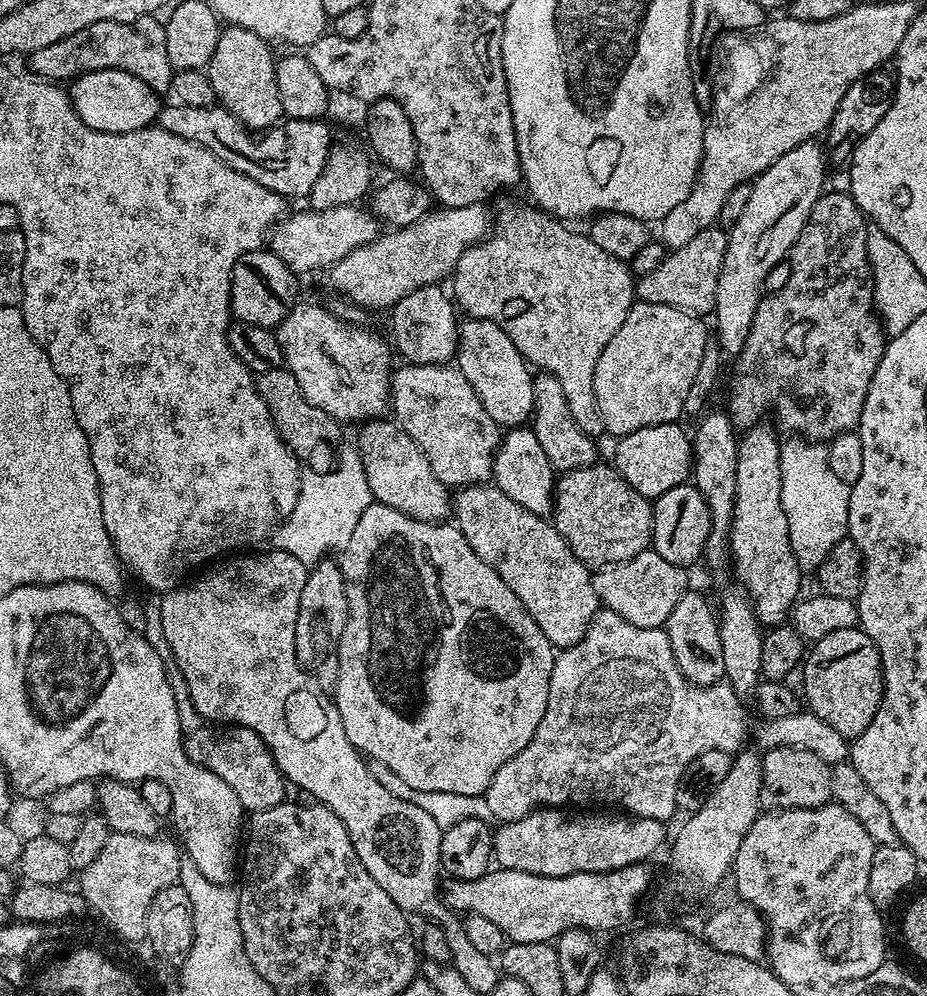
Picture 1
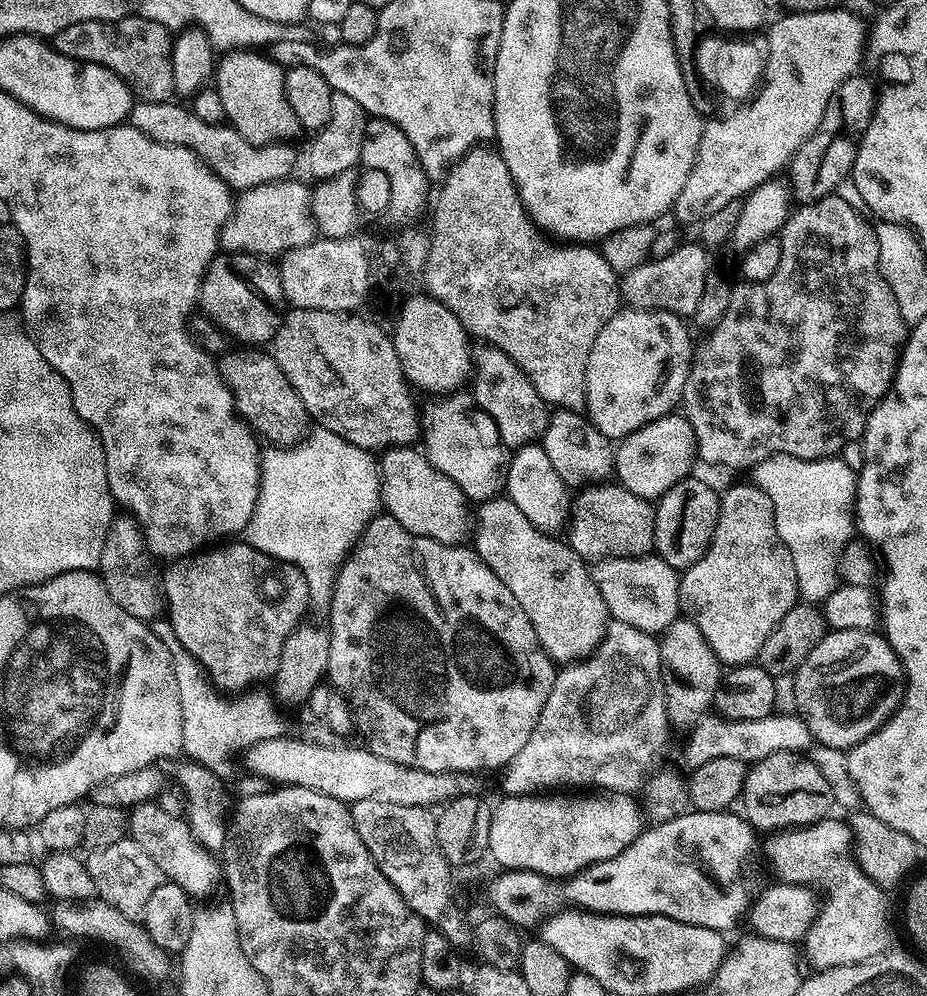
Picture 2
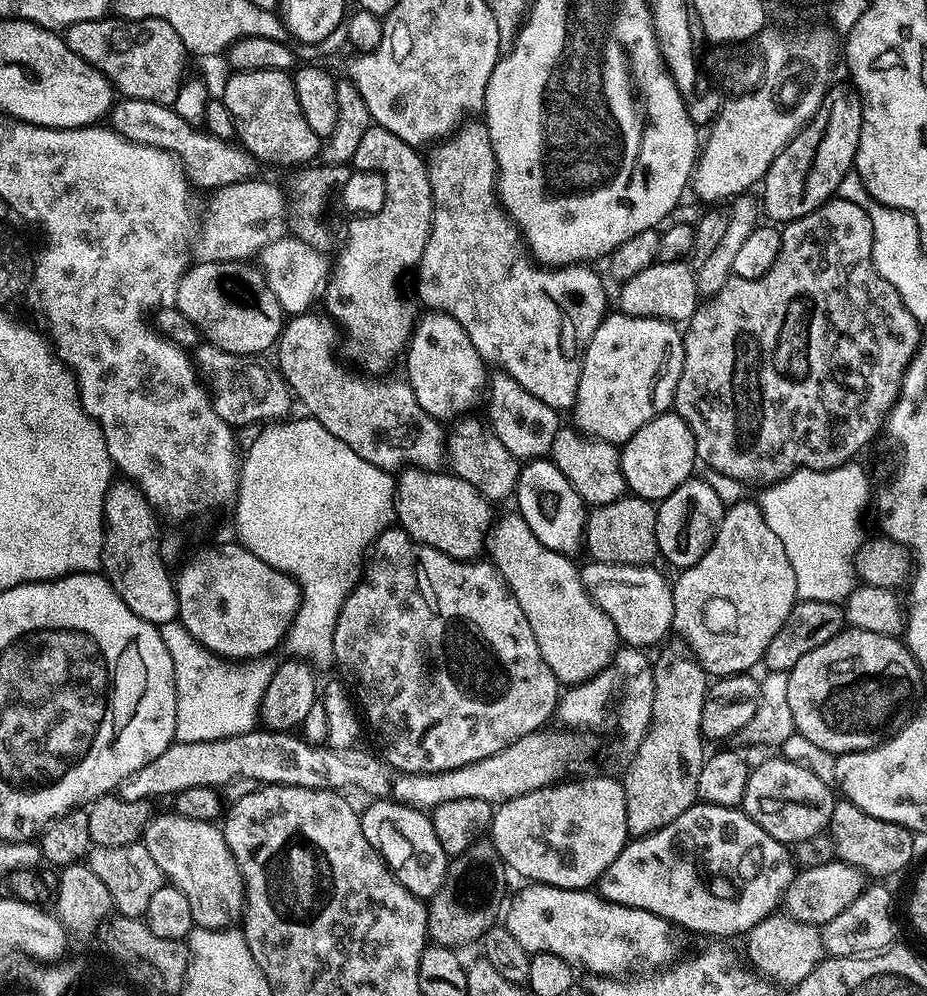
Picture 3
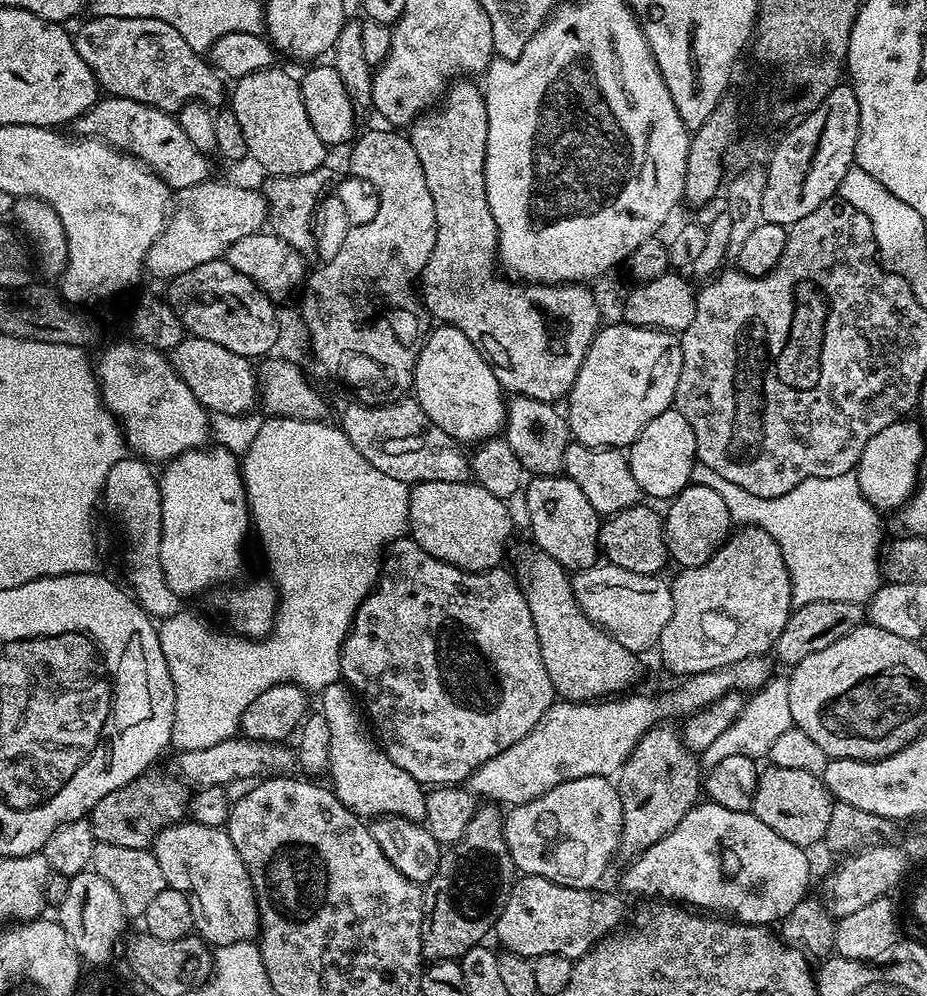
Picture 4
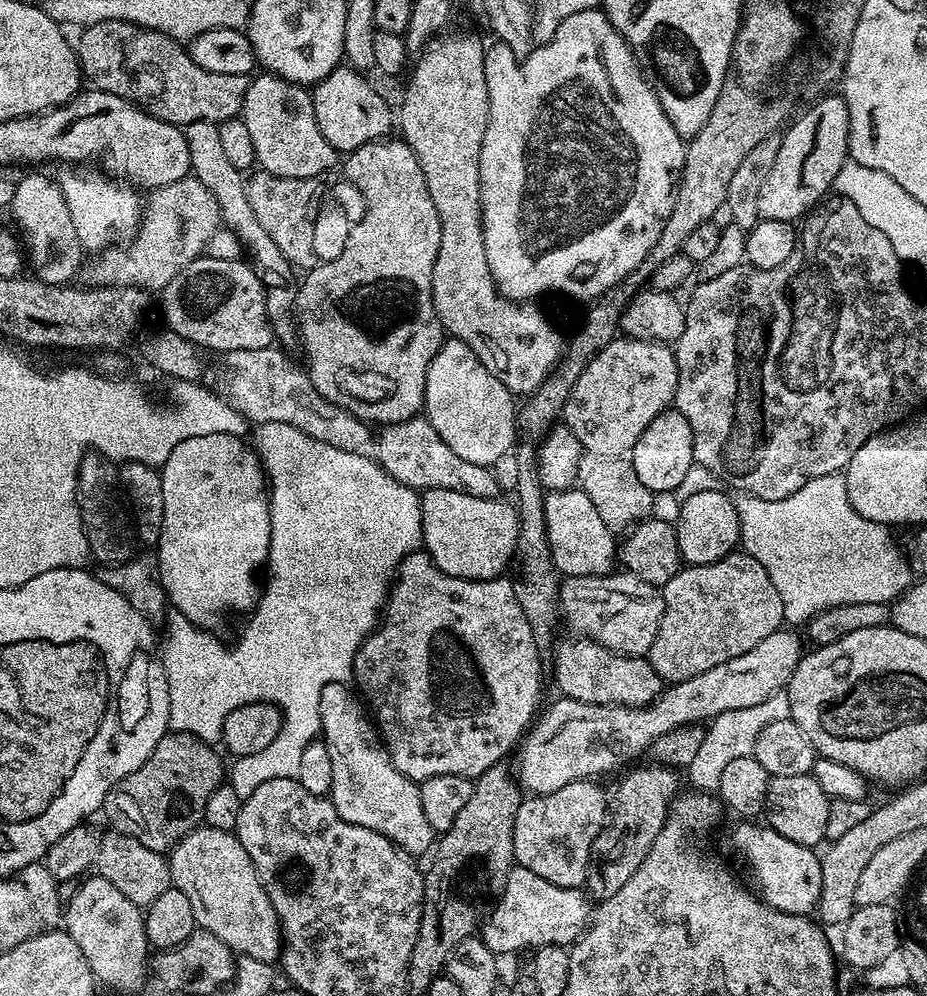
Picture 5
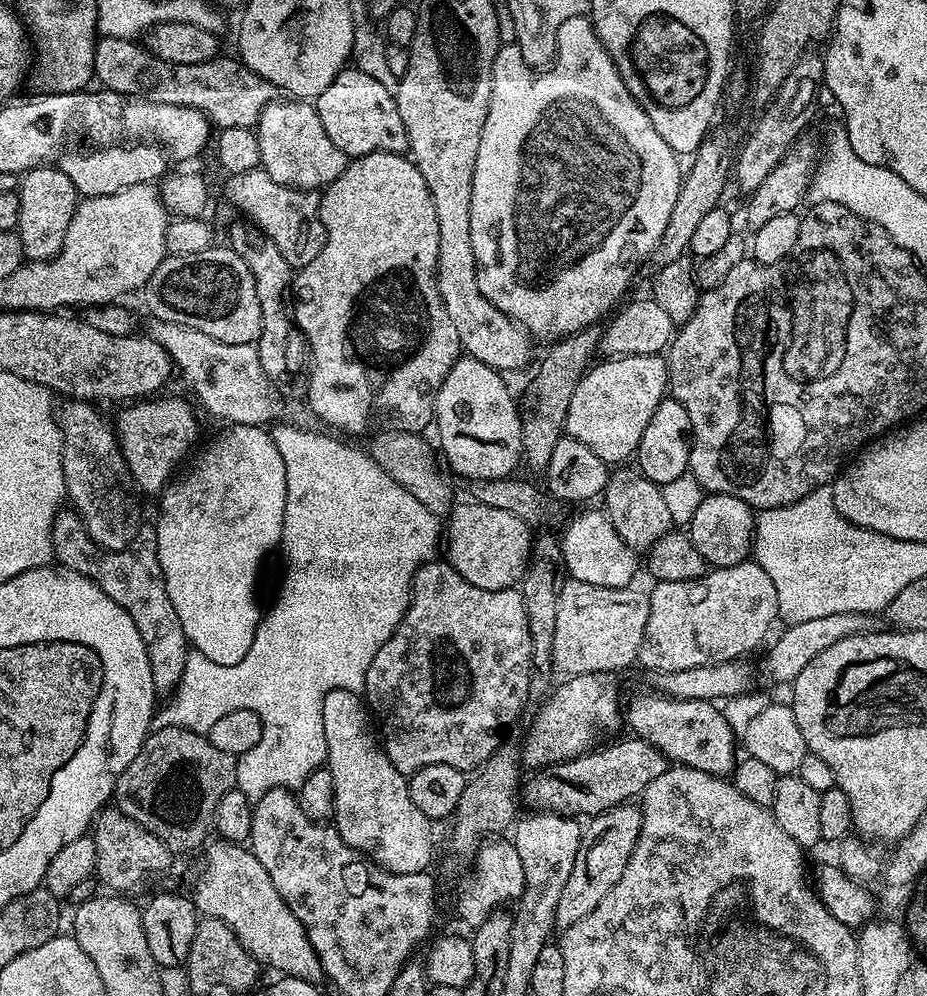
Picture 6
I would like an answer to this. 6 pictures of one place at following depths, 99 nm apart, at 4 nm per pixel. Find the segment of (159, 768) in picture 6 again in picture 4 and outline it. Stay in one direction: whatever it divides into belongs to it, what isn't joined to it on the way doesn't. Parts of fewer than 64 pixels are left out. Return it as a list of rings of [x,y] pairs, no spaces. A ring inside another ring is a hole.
[[[156,771],[136,777],[92,807],[90,819],[99,843],[151,849],[162,829],[179,824],[188,816],[189,785],[175,775],[163,776]]]

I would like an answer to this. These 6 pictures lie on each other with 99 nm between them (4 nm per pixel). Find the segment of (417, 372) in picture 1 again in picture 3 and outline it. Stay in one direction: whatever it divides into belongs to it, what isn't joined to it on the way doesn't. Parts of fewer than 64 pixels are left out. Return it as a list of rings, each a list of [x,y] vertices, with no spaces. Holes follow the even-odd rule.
[[[472,414],[457,419],[452,429],[446,432],[446,464],[451,475],[462,478],[480,492],[481,496],[489,502],[504,500],[516,491],[516,482],[522,464],[516,459],[502,442],[492,433],[491,428],[483,419],[475,420]],[[465,419],[465,420],[462,420]]]

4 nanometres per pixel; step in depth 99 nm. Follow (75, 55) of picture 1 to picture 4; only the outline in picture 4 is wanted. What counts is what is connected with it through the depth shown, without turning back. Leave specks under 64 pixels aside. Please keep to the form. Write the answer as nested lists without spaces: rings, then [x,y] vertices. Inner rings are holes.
[[[92,16],[77,32],[74,32],[74,39],[82,62],[90,66],[90,70],[96,76],[97,85],[107,95],[130,98],[134,102],[149,104],[158,110],[173,114],[179,113],[180,108],[192,100],[198,100],[209,106],[220,106],[216,104],[222,103],[223,100],[225,103],[225,81],[201,53],[186,46],[186,38],[182,38],[182,34],[178,34],[178,30],[170,26],[170,22],[162,22],[158,18]]]

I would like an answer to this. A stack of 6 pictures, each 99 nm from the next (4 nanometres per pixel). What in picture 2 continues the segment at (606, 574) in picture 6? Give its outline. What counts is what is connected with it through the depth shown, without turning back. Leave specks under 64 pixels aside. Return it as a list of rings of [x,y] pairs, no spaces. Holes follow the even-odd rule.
[[[539,443],[527,444],[511,453],[506,477],[506,496],[514,502],[514,506],[518,506],[518,510],[522,510],[522,514],[526,514],[526,518],[530,518],[530,522],[534,522],[534,526],[538,526],[538,530],[556,534],[560,527],[563,529],[569,523],[570,489],[562,482],[562,478],[558,478],[558,470],[554,470],[550,458],[546,458],[546,450]]]

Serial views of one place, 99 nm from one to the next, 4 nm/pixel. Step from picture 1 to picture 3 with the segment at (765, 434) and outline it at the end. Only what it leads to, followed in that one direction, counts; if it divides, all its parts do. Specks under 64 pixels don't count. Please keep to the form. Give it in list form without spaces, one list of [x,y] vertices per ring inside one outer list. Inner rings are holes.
[[[741,498],[734,504],[729,504],[724,509],[724,517],[718,526],[718,534],[714,538],[714,542],[710,546],[710,550],[706,550],[706,554],[694,566],[683,569],[679,573],[680,576],[674,580],[672,584],[672,601],[674,602],[674,614],[672,615],[672,626],[676,634],[692,649],[693,655],[700,661],[705,672],[709,677],[721,678],[726,676],[734,676],[740,673],[747,673],[752,667],[759,665],[764,658],[764,651],[770,645],[771,639],[774,638],[778,630],[782,629],[782,624],[790,614],[791,608],[798,601],[796,594],[796,583],[794,582],[794,566],[790,566],[790,558],[786,558],[786,550],[782,546],[782,542],[778,538],[778,534],[774,534],[774,530],[770,530],[770,522],[766,522],[766,518],[762,514],[759,503],[755,499],[747,500]]]

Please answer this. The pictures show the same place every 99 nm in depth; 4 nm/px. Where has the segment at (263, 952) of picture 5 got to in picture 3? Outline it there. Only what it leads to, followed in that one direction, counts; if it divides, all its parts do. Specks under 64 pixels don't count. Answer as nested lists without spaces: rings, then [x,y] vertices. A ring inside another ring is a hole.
[[[165,810],[161,816],[153,815],[144,825],[142,842],[146,850],[150,850],[150,858],[158,862],[158,870],[162,870],[165,881],[186,894],[195,927],[227,928],[235,921],[232,920],[235,916],[237,919],[241,915],[244,907],[244,879],[240,877],[236,860],[230,854],[230,846],[226,846],[223,831],[215,823],[194,822],[194,818],[182,818],[171,810]]]

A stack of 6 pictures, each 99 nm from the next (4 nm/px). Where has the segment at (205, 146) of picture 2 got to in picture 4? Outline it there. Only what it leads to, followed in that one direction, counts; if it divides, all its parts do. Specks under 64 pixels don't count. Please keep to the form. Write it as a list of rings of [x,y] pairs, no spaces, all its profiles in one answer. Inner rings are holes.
[[[105,95],[74,121],[75,128],[77,137],[103,140],[112,148],[133,156],[160,176],[169,189],[179,190],[209,179],[209,157],[186,138],[186,130],[182,130],[179,119],[171,112],[163,112],[130,98]]]

